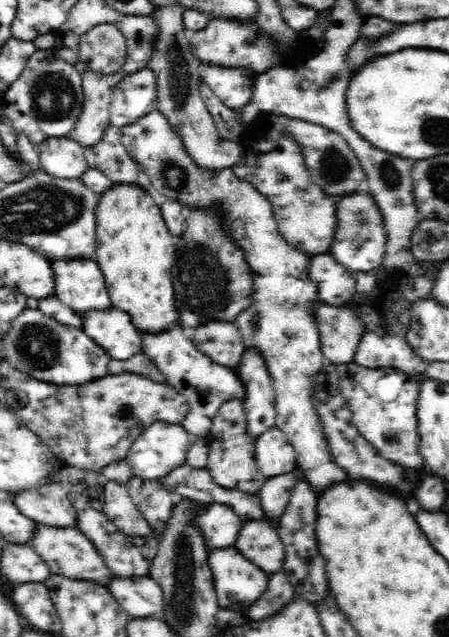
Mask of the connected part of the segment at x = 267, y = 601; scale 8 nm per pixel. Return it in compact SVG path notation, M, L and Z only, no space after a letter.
M282 570L277 571L277 574L269 574L267 586L269 588L244 611L249 620L260 621L266 619L267 616L273 616L283 606L287 606L295 596L291 581Z

